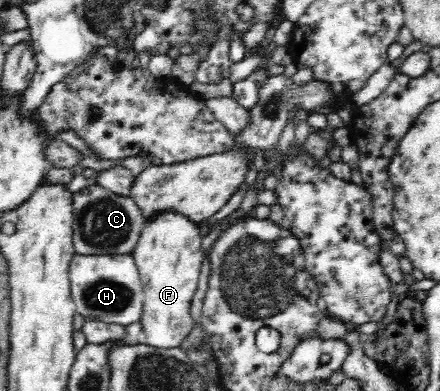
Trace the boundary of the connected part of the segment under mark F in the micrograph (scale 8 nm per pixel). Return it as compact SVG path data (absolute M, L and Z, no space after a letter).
M157 211L146 219L138 243L132 253L140 279L144 286L145 301L141 316L144 342L156 348L176 348L187 340L194 328L190 315L190 301L198 287L205 239L200 236L200 225L195 219L179 211Z

